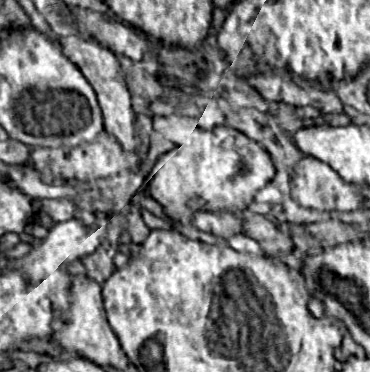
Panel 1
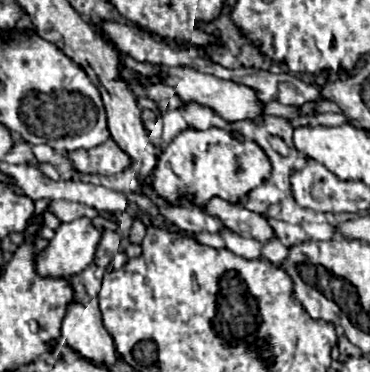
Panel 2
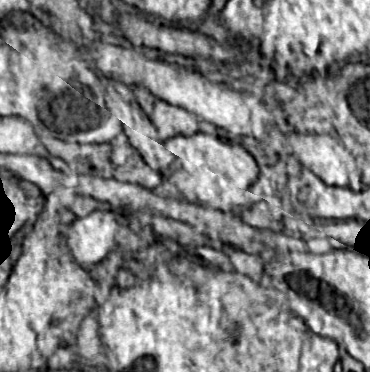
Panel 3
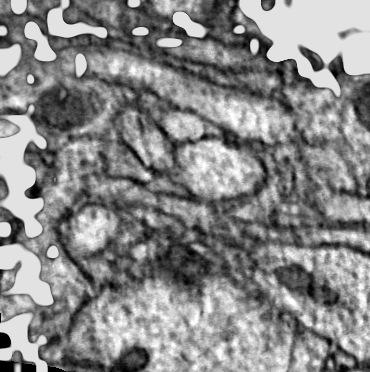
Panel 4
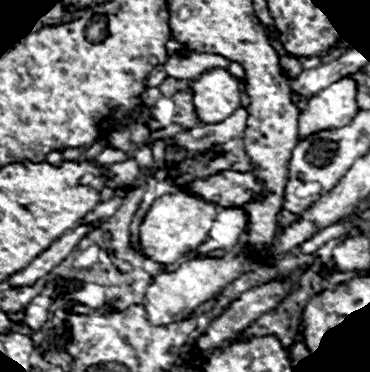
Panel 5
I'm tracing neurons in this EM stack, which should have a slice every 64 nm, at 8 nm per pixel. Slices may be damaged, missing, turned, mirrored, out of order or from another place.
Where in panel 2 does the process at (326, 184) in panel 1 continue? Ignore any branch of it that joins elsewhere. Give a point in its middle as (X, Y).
(315, 188)

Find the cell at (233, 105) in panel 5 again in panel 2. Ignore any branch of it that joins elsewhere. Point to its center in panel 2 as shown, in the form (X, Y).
(73, 248)

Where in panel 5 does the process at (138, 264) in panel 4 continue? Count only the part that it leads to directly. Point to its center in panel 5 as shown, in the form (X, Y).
(151, 95)

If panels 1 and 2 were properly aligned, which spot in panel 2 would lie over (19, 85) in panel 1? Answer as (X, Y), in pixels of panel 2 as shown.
(23, 85)

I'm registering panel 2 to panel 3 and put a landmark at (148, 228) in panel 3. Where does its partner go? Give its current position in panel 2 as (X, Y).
(145, 213)

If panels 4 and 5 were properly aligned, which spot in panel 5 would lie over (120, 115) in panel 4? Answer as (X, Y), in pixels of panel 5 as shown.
(281, 187)

